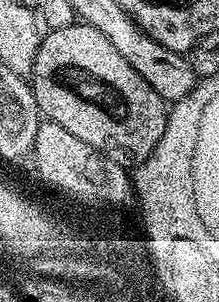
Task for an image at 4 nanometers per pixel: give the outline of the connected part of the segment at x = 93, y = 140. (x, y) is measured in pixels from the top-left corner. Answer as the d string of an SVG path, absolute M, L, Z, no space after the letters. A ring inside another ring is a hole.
M82 21L65 29L48 30L40 38L33 72L33 90L43 119L51 119L61 125L61 129L69 129L73 137L85 141L85 145L107 156L123 169L134 168L146 161L157 141L161 141L161 133L165 133L168 104L145 81L145 77L141 77L141 73L133 69L125 57L121 57L105 34Z

